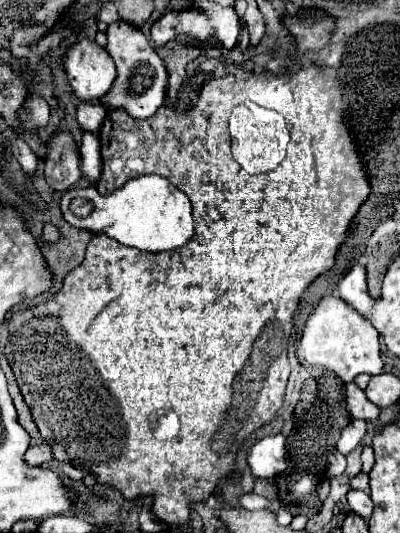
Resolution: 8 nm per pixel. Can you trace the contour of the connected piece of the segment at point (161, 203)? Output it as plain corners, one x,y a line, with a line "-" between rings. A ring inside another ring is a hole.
142,175
142,177
130,179
122,189
118,189
110,195
100,195
94,187
70,189
64,193
64,197
60,201
60,209
62,209
64,219
72,227
90,231
94,235
104,233
122,245
136,247
136,249
148,251
148,253
180,249
194,235
190,199
182,191
178,191
168,179
164,179
160,175
-
74,197
84,197
84,199
92,201
92,213
88,217
80,219
70,213
68,205

